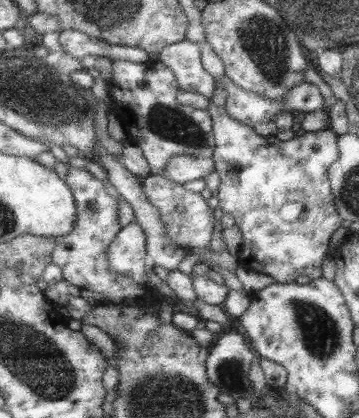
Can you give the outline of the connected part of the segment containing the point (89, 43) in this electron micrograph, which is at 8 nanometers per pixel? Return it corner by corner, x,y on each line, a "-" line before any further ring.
62,30
61,44
68,54
82,60
85,56
106,56
112,61
130,60
136,63
151,61
149,51
132,46
111,44
106,39
93,38
79,30

